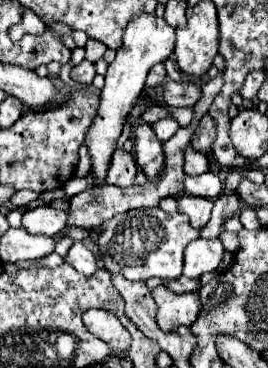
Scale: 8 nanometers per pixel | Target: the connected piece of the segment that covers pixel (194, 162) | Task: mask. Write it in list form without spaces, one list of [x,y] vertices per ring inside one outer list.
[[[191,145],[185,149],[185,175],[201,175],[209,171],[209,157],[195,151]]]

